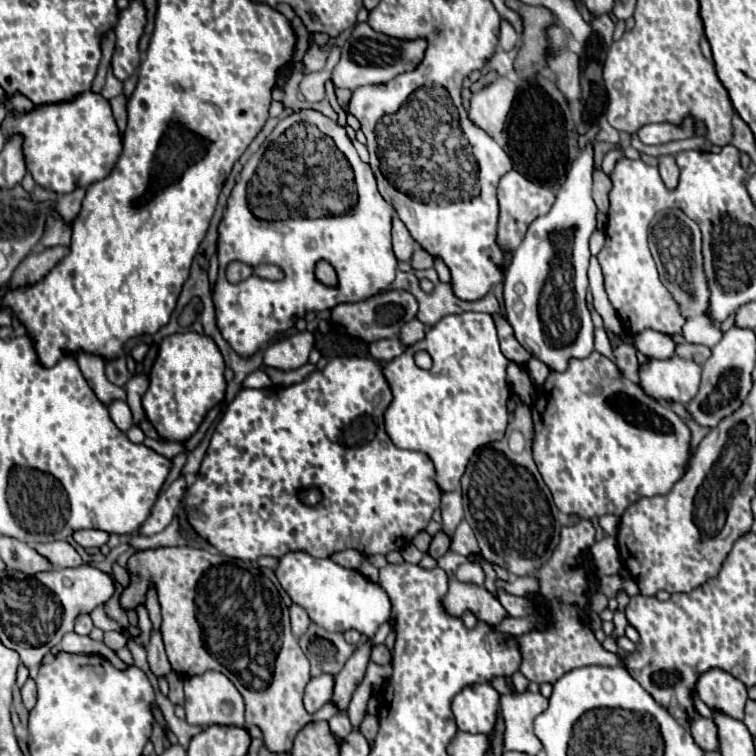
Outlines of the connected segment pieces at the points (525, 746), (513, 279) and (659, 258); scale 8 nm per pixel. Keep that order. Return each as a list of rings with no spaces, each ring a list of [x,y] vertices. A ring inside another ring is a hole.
[[[541,693],[501,695],[499,707],[505,717],[505,751],[519,751],[527,755],[541,755],[543,745],[533,733],[533,721],[547,709],[549,701]]]
[[[587,143],[575,159],[551,211],[529,225],[529,231],[521,247],[513,253],[513,261],[505,275],[505,311],[515,329],[517,341],[555,371],[565,371],[571,357],[583,359],[593,351],[595,327],[585,303],[589,285],[589,237],[597,229],[591,173],[593,143]]]
[[[665,209],[659,211],[649,227],[649,243],[653,251],[653,259],[657,263],[659,279],[661,283],[671,291],[675,301],[681,305],[683,315],[687,319],[683,327],[683,337],[687,343],[699,343],[713,347],[721,339],[719,327],[711,323],[711,317],[707,315],[709,305],[709,291],[703,275],[703,259],[701,259],[701,231],[695,221],[691,221],[687,215],[683,215],[677,209]]]

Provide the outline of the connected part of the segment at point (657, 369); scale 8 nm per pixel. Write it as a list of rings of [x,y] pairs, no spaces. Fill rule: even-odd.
[[[673,355],[669,361],[649,359],[641,365],[639,385],[649,397],[689,403],[699,389],[699,365]]]

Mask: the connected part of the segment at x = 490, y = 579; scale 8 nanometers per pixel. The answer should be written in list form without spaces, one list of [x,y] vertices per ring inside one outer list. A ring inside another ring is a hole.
[[[483,561],[481,563],[481,567],[485,569],[485,583],[483,583],[483,587],[493,595],[493,597],[497,597],[497,587],[495,587],[495,579],[497,579],[497,575],[495,575],[495,571],[493,571],[493,567],[487,563],[487,561]]]

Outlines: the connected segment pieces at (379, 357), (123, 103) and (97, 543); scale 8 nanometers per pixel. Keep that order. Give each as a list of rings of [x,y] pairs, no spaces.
[[[383,339],[383,341],[375,341],[369,345],[369,355],[373,361],[391,361],[393,357],[401,355],[405,351],[405,347],[399,343],[399,339]]]
[[[121,93],[121,95],[113,97],[109,103],[111,103],[111,107],[113,107],[113,115],[115,115],[115,120],[117,125],[119,125],[119,131],[121,131],[121,135],[123,135],[125,125],[127,125],[127,99],[125,99],[125,95]]]
[[[83,529],[83,531],[75,531],[73,533],[73,539],[75,543],[79,543],[81,547],[101,547],[107,543],[109,535],[103,533],[103,531],[97,531],[97,529]]]

